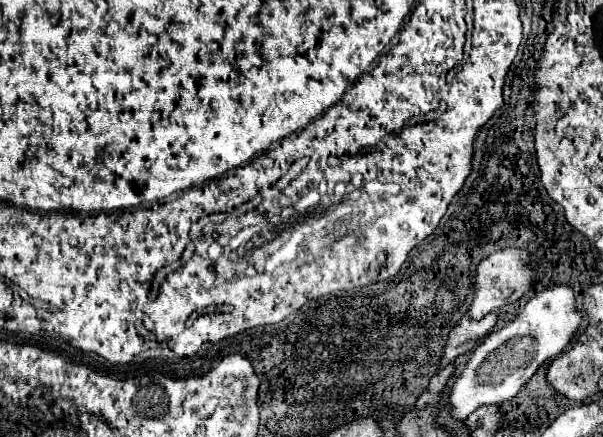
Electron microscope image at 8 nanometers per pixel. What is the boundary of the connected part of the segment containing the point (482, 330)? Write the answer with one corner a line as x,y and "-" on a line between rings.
488,313
480,321
468,319
464,315
462,321
458,323
458,327
454,327
450,331
450,335
448,335
448,343
446,343
446,349
444,349
444,357
442,357
440,367
452,363
458,355
470,353
476,347
476,343
480,343
494,329
496,321
498,321
498,315
496,313

